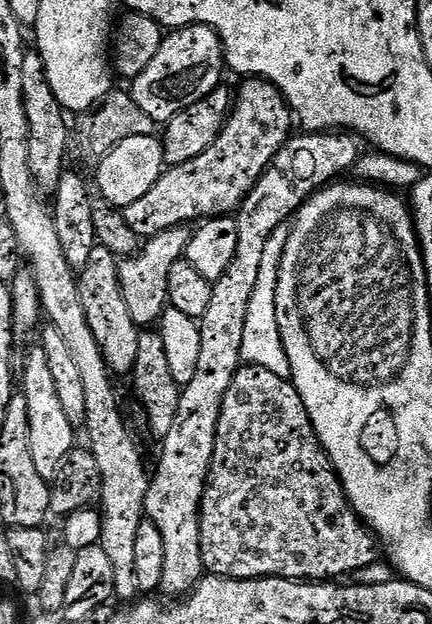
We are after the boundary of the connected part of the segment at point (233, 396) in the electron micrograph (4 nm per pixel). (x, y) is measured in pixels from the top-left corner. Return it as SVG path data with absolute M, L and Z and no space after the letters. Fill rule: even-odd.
M247 364L239 368L232 378L232 386L228 386L228 394L224 396L220 410L220 422L216 430L216 446L214 460L210 463L210 479L206 481L206 493L202 499L202 525L200 526L200 550L202 551L202 567L211 576L226 576L229 580L259 580L275 576L285 580L303 582L334 582L346 578L349 572L358 572L366 568L370 560L380 556L380 544L373 532L364 530L364 521L354 513L354 507L342 489L342 480L334 471L334 463L324 450L320 438L316 434L313 422L310 421L308 410L287 377L272 374L264 366Z

